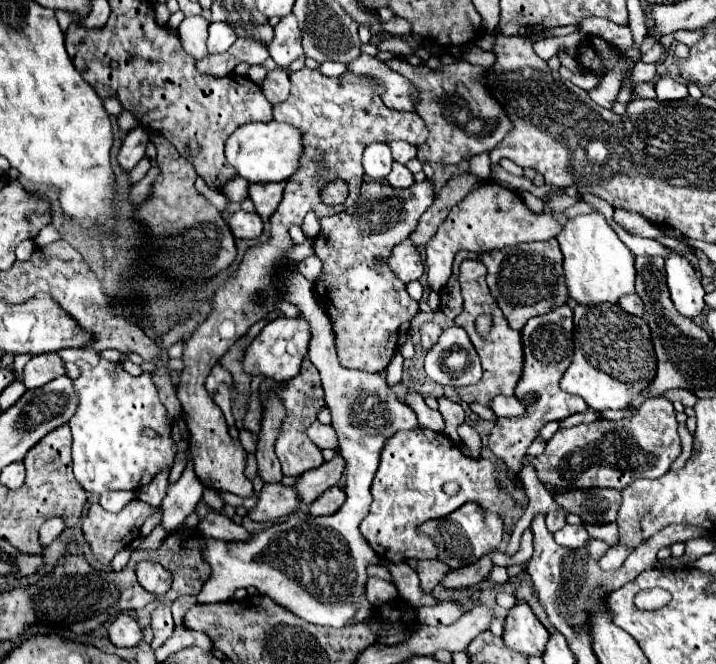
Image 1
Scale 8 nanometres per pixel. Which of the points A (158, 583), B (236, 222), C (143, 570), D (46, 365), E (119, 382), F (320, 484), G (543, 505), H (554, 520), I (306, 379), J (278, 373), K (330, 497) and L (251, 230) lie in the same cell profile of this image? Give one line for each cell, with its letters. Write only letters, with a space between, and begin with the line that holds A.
A C
B L
D
E
F
G
H
I
J
K

